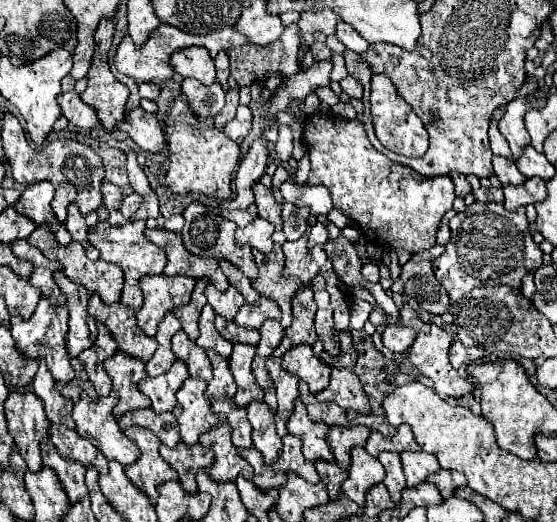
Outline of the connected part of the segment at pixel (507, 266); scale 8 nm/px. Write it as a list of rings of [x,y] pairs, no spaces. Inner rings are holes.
[[[473,202],[463,212],[449,220],[451,240],[445,252],[433,260],[433,272],[443,284],[451,300],[459,300],[477,286],[521,286],[521,278],[527,270],[537,270],[541,262],[541,248],[533,242],[525,216],[525,208],[513,212],[505,210],[497,202]]]

